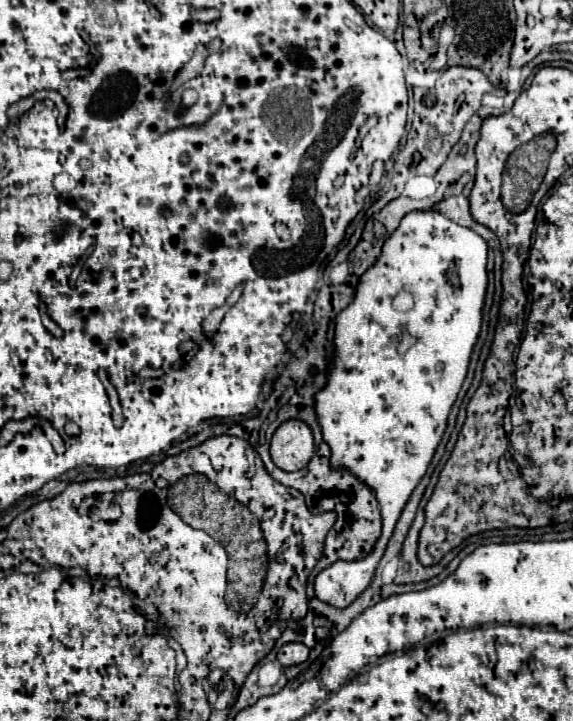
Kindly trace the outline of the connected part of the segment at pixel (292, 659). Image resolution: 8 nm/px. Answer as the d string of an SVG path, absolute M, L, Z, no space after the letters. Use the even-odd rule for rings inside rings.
M287 643L277 651L277 661L283 667L299 665L299 663L307 661L307 657L309 657L309 649L305 645L299 645L299 643Z

